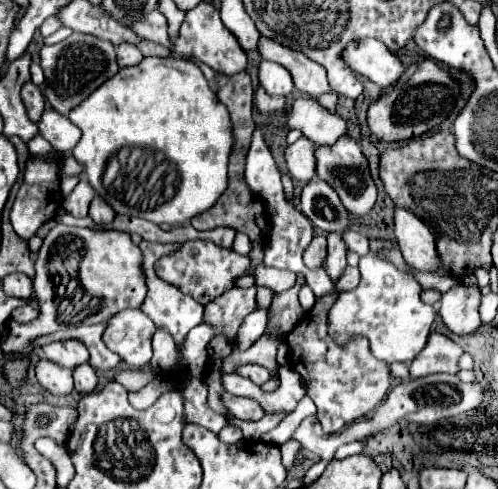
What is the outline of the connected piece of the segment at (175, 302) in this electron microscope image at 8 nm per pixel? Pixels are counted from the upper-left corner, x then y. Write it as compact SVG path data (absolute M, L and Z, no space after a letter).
M140 242L140 250L142 250L142 254L144 254L146 284L148 284L148 294L146 294L146 298L144 298L144 302L142 302L142 306L140 306L140 310L142 310L144 314L148 314L158 328L166 330L166 332L174 338L174 342L176 342L176 346L178 346L178 362L182 364L180 346L182 346L182 342L186 340L186 334L188 334L194 326L202 324L204 306L198 304L194 298L182 294L182 292L176 290L174 286L162 282L162 280L156 278L156 274L154 274L154 262L156 262L156 258L158 258L160 254L168 254L168 252L178 250L178 248L180 248L180 244L150 244L150 242Z

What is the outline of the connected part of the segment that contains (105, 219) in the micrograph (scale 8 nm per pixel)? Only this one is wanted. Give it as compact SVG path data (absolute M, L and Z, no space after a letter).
M96 196L96 198L92 200L90 218L92 218L96 224L110 224L110 222L114 220L114 216L116 216L116 212L114 212L100 196Z

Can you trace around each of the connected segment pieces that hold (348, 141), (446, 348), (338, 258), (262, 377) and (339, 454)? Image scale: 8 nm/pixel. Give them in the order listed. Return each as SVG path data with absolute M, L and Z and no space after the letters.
M346 134L332 146L314 146L314 156L316 156L316 176L326 180L338 192L342 204L350 212L354 212L356 216L364 216L366 212L372 210L378 198L378 188L370 176L368 160L364 158L360 144L352 136Z
M432 332L428 336L426 348L418 354L418 358L410 364L410 374L412 378L436 374L436 372L448 372L456 374L458 372L458 358L462 356L462 348L452 342L448 336L440 332Z
M328 234L328 256L324 270L328 272L332 284L338 282L338 278L344 274L344 268L346 268L346 246L340 234Z
M246 364L242 368L238 368L238 374L244 378L250 378L252 382L256 382L258 386L262 386L264 382L268 382L272 378L272 372L258 364Z
M361 441L351 442L341 446L334 455L334 459L343 459L351 455L359 454L362 452L363 443Z

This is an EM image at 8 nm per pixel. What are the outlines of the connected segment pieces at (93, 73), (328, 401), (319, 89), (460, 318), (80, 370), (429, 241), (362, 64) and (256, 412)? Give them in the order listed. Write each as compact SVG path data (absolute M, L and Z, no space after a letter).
M74 32L72 36L68 36L58 44L42 46L40 66L46 74L46 82L42 86L44 96L50 102L50 106L64 116L74 106L78 106L84 98L88 98L100 84L104 84L108 78L112 78L118 72L114 44L80 32Z
M328 292L322 298L318 298L314 308L304 314L300 324L290 334L286 334L286 342L290 346L290 364L304 378L306 394L318 406L318 422L320 422L324 432L338 432L344 426L348 426L350 422L354 422L354 420L366 416L368 412L372 412L384 400L384 396L390 388L390 382L392 382L388 364L380 362L378 358L372 356L370 346L368 346L368 338L362 338L362 336L356 338L354 336L354 338L350 338L348 344L340 346L328 334L328 310L336 302L336 298L338 298L338 292Z
M268 38L260 40L260 54L266 60L282 64L292 74L296 90L310 94L314 100L318 100L326 92L332 92L326 80L326 70L320 64L306 58L304 54L284 48L278 42L270 42Z
M456 284L450 288L442 300L440 300L440 310L438 314L442 316L442 322L448 330L456 334L472 334L478 330L480 314L480 288L476 284Z
M88 364L84 366L78 366L74 370L74 388L76 392L80 394L88 394L88 392L94 392L98 386L98 376L96 376L96 370Z
M396 208L394 232L404 260L412 268L422 272L436 272L442 266L436 250L436 236L418 216L406 212L404 208Z
M356 40L344 50L344 62L356 70L356 74L372 80L380 88L388 88L398 82L404 72L400 58L390 52L380 40Z
M224 392L222 400L230 408L230 412L242 420L260 420L264 416L264 410L260 410L260 406L256 406L256 402L252 402L250 398L240 398Z

